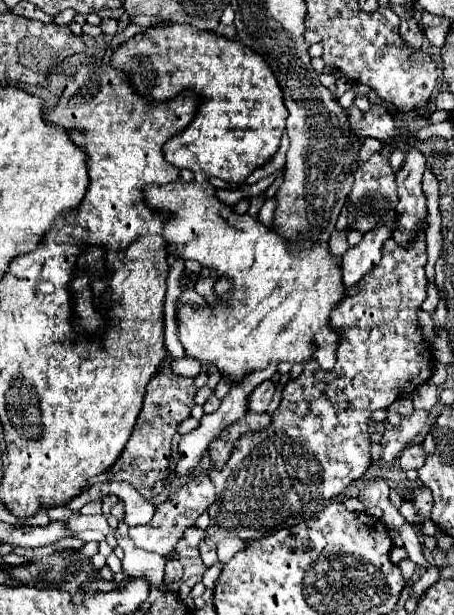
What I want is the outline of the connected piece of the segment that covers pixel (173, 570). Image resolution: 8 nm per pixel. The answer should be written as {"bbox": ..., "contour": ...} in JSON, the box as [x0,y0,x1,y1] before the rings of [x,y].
{"bbox":[166,559,182,585],"contour":[[[176,559],[168,561],[166,563],[166,583],[170,585],[170,583],[176,583],[180,579],[182,579],[182,565]]]}

